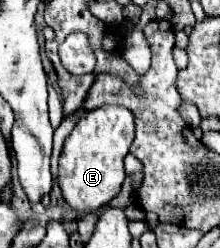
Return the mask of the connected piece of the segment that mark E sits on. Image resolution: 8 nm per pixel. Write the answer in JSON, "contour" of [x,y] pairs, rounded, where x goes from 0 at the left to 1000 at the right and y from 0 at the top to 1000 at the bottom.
{"contour":[[[477,423],[468,440],[395,448],[295,560],[268,641],[268,754],[295,819],[341,851],[441,851],[486,827],[541,770],[568,722],[559,641],[586,617],[614,544],[614,472],[577,431]]]}

